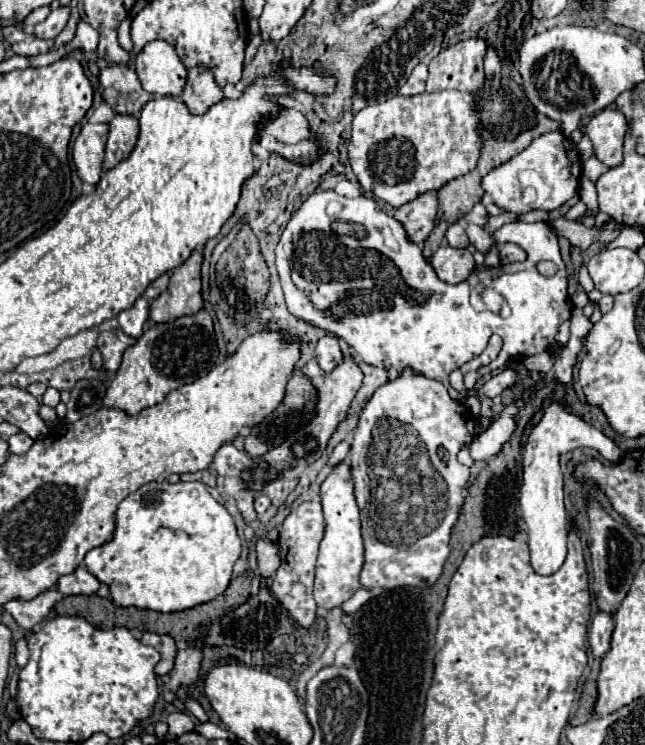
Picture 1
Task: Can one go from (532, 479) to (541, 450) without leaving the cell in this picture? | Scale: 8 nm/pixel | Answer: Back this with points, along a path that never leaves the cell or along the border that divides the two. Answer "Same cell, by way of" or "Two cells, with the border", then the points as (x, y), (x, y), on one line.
Same cell, by way of (539, 460)

